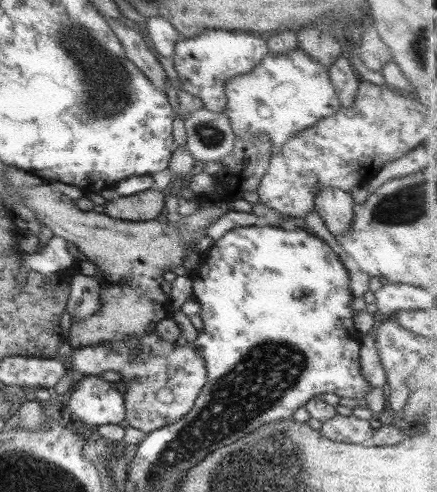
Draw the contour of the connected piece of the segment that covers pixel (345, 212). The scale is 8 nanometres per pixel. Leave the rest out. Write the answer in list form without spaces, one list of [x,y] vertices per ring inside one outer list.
[[[323,187],[313,197],[313,210],[335,238],[348,229],[353,220],[354,202],[348,192],[333,187]]]

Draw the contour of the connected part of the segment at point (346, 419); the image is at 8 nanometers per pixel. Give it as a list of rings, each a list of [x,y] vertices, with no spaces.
[[[337,413],[333,418],[322,421],[319,429],[321,436],[333,442],[354,445],[368,443],[373,431],[367,420],[353,417],[353,415],[341,416]]]

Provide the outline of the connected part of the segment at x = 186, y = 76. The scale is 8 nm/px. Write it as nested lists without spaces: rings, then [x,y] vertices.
[[[203,30],[193,38],[181,37],[175,42],[172,67],[183,91],[199,98],[203,102],[201,108],[221,114],[226,109],[227,102],[223,92],[225,83],[231,78],[253,71],[253,67],[269,54],[265,42],[266,40],[245,32]]]

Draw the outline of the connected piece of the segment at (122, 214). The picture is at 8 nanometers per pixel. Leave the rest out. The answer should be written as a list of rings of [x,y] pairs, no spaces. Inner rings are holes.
[[[150,188],[143,192],[106,201],[102,213],[113,219],[139,222],[153,220],[164,207],[161,191]]]

